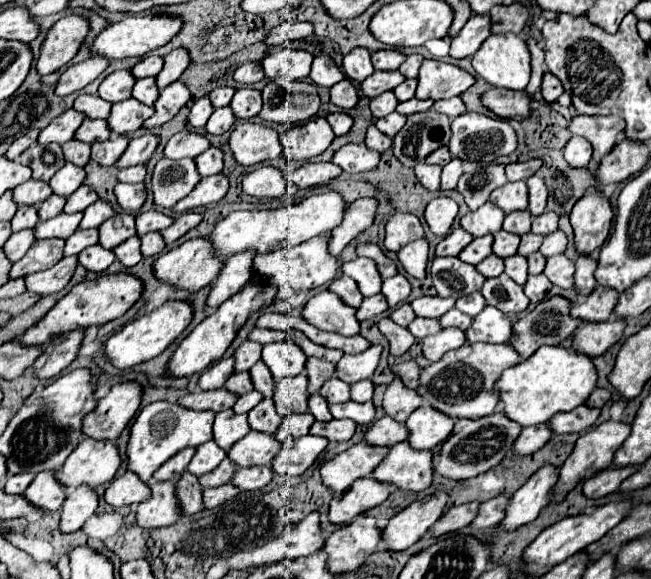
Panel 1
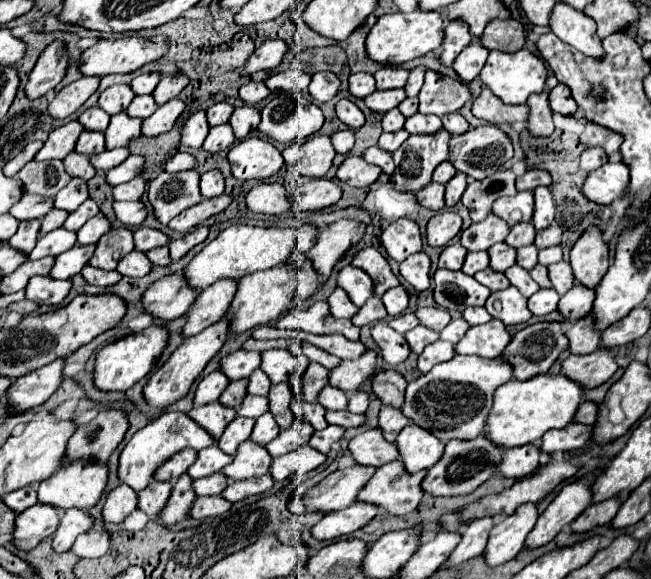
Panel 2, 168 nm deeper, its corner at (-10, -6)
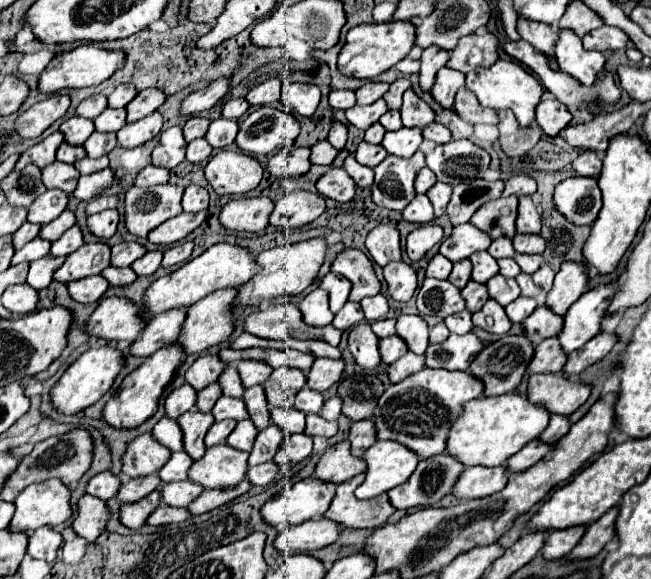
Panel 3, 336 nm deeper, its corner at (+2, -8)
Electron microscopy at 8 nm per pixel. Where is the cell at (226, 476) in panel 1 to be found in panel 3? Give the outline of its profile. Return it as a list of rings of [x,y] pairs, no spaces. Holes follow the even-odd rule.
[[[172,481],[162,485],[160,489],[162,501],[172,507],[188,507],[202,491],[204,487],[200,487],[194,481]]]

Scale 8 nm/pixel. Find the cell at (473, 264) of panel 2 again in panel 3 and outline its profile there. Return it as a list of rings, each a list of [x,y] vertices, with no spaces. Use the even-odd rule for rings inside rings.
[[[462,259],[462,261],[454,263],[454,269],[452,269],[452,273],[450,273],[448,279],[450,279],[456,287],[462,289],[462,287],[468,283],[470,275],[472,275],[472,263],[468,263],[468,259]]]

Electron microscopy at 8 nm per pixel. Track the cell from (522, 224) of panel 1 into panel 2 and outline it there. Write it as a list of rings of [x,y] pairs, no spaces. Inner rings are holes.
[[[520,223],[520,225],[514,225],[506,237],[506,243],[514,249],[520,249],[524,245],[530,245],[534,241],[534,235],[536,235],[536,229],[530,225],[530,223]]]

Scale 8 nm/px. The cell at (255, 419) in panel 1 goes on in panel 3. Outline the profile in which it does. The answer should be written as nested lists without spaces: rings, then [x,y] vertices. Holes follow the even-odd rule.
[[[244,419],[244,421],[238,421],[236,431],[232,431],[232,435],[228,437],[226,443],[230,447],[242,449],[242,451],[252,451],[252,445],[254,445],[256,435],[258,435],[258,429],[252,423],[252,419]]]

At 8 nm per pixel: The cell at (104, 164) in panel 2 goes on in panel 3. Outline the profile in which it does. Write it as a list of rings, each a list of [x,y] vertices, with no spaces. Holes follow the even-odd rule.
[[[86,157],[86,159],[76,161],[76,163],[74,163],[74,167],[76,167],[82,175],[96,173],[96,171],[100,171],[100,169],[106,169],[106,167],[108,167],[108,157],[98,157],[98,159]]]

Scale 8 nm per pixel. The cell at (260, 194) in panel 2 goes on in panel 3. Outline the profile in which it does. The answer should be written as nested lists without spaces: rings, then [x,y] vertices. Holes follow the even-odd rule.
[[[240,197],[232,199],[222,207],[220,223],[230,231],[250,231],[260,233],[268,225],[268,217],[274,211],[274,201],[258,197]]]

